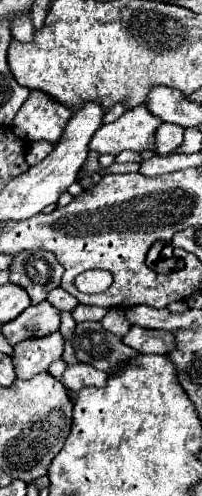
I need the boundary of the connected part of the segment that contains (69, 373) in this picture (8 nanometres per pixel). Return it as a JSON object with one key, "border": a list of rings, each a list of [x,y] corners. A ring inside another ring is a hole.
{"border":[[[74,363],[66,367],[66,371],[60,375],[60,381],[72,391],[78,391],[88,385],[102,387],[106,385],[106,379],[108,379],[108,373],[92,369],[92,365],[84,365],[84,363]]]}

